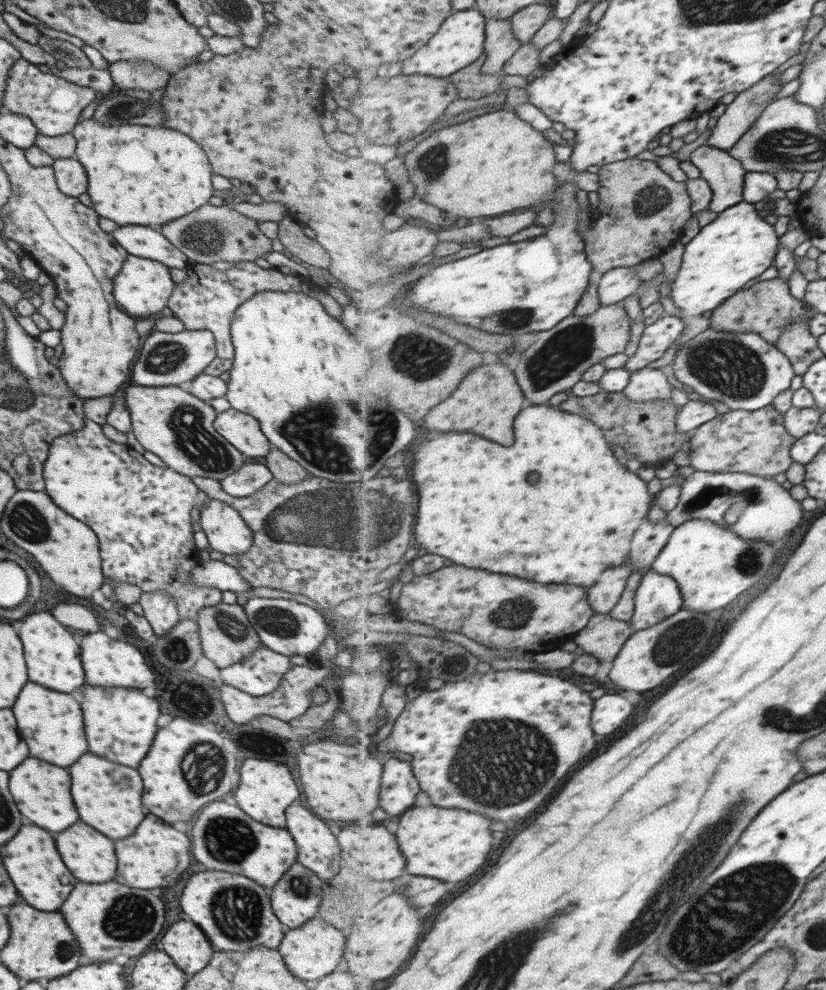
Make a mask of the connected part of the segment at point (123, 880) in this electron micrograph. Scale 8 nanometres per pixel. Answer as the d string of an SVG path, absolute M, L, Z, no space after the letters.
M147 814L129 836L117 839L114 846L117 872L113 880L122 886L135 886L141 890L159 890L159 886L165 886L169 880L177 878L181 870L185 870L191 862L187 836L173 830L169 824L163 824L153 814Z

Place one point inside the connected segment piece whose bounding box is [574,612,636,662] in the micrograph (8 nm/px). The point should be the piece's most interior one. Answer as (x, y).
(604, 636)

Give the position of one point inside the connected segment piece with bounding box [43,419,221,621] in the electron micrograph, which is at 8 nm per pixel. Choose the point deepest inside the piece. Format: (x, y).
(142, 515)

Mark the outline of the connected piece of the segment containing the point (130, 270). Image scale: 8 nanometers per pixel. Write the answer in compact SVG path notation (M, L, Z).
M127 255L119 272L113 276L112 295L122 311L135 319L151 317L163 310L167 299L174 289L174 282L169 275L169 267L148 258Z

